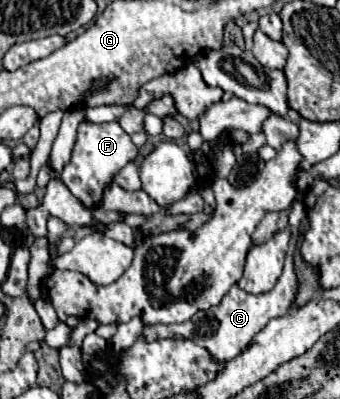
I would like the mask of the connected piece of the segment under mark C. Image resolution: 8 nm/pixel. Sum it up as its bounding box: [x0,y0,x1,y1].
[143,201,306,361]

